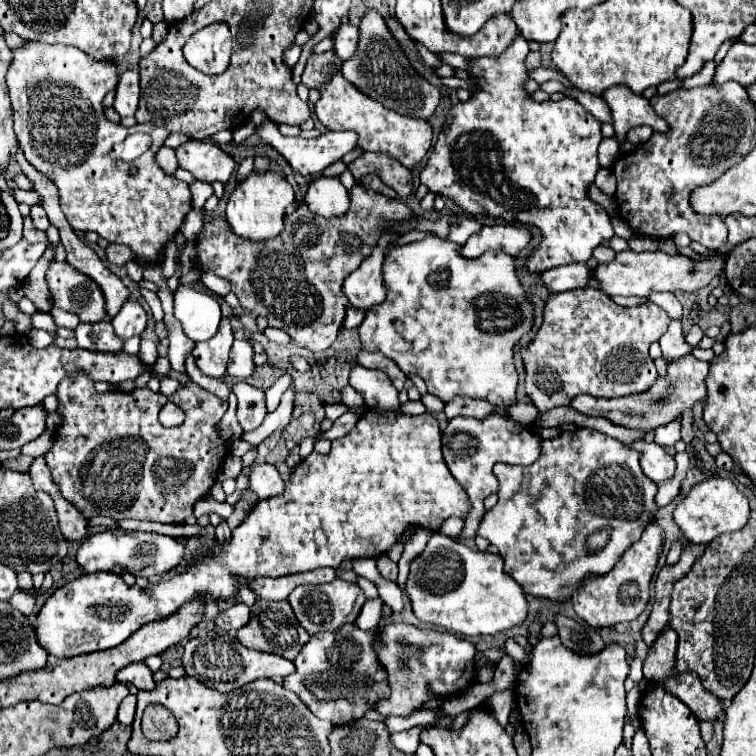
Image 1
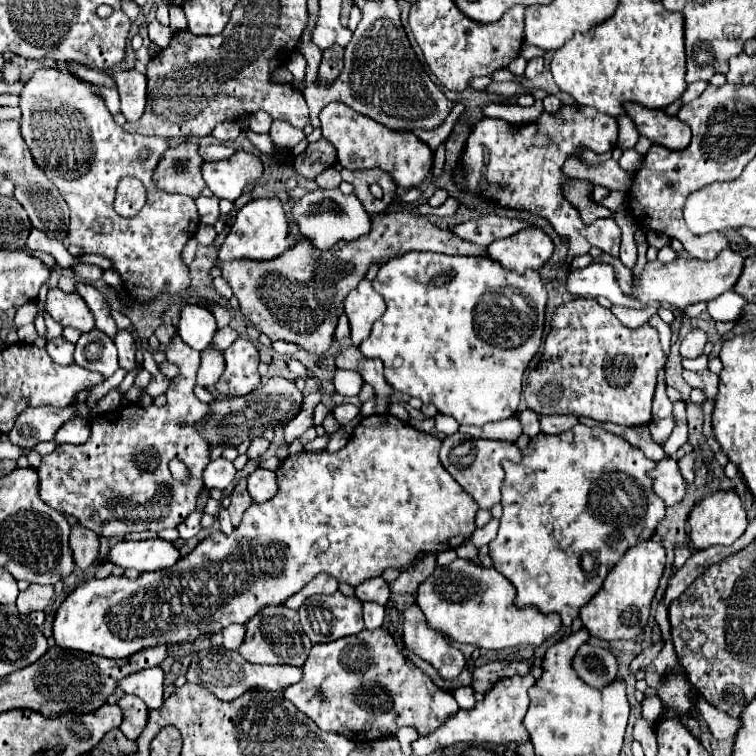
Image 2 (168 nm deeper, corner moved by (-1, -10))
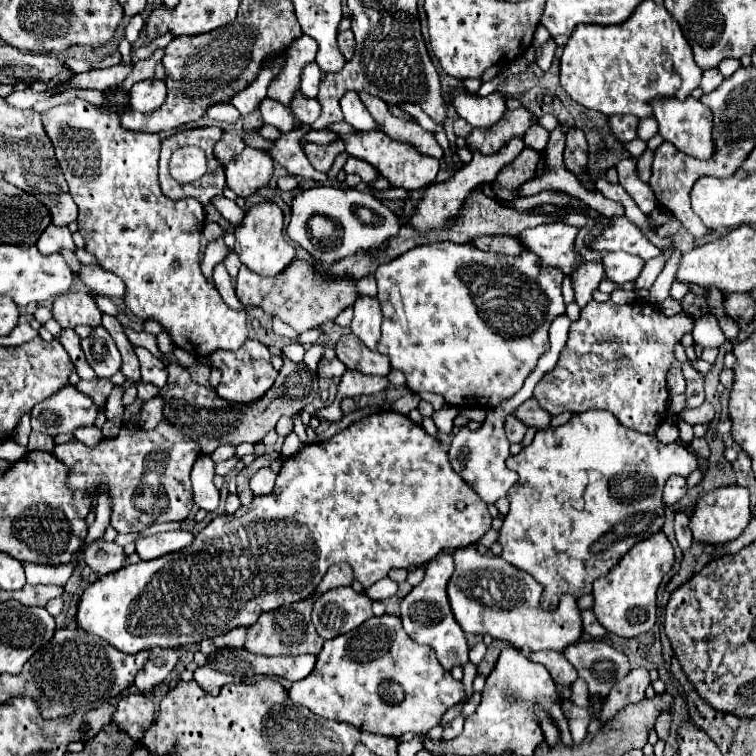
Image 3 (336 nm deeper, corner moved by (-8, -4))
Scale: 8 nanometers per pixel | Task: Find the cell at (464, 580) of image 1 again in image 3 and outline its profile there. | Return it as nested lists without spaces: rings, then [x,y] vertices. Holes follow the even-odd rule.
[[[474,545],[454,551],[456,571],[448,583],[448,597],[456,621],[466,633],[492,635],[494,639],[508,641],[522,651],[558,651],[562,653],[568,645],[578,643],[582,637],[582,617],[576,597],[562,597],[554,611],[540,607],[542,585],[516,569],[514,565],[494,555],[480,555]]]

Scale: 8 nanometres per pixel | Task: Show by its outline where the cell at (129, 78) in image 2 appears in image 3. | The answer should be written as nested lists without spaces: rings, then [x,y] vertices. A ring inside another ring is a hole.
[[[140,81],[130,89],[130,107],[140,113],[150,113],[158,109],[166,99],[164,81]]]

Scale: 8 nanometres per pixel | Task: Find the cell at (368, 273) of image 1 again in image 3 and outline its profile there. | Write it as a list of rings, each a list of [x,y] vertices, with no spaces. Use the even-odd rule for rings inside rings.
[[[358,297],[354,303],[354,319],[352,319],[352,333],[372,351],[380,341],[380,303],[374,297]]]

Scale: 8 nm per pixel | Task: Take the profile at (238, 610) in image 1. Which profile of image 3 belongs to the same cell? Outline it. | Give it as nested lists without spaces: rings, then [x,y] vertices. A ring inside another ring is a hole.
[[[238,627],[238,629],[232,629],[230,633],[216,637],[214,645],[218,649],[240,649],[240,647],[244,647],[244,637],[246,637],[246,629]]]

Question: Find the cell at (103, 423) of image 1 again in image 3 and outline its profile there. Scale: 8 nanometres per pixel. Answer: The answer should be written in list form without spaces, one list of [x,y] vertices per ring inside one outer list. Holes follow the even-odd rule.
[[[160,421],[160,425],[154,431],[136,429],[130,431],[128,427],[122,427],[118,437],[100,441],[98,447],[86,447],[80,441],[70,441],[64,445],[54,447],[54,455],[70,469],[68,485],[72,489],[96,489],[104,483],[110,487],[112,495],[112,519],[110,525],[118,533],[136,533],[144,531],[146,527],[154,523],[168,523],[168,521],[184,521],[190,517],[190,511],[194,507],[192,503],[192,485],[186,485],[186,473],[192,471],[194,461],[200,457],[200,445],[186,435],[182,435],[176,427],[172,427],[168,421]]]

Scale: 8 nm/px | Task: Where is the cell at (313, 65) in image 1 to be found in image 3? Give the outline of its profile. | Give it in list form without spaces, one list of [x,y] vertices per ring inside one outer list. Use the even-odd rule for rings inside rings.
[[[350,29],[338,33],[338,47],[340,47],[342,55],[346,57],[346,61],[352,59],[352,55],[354,55],[354,33]]]

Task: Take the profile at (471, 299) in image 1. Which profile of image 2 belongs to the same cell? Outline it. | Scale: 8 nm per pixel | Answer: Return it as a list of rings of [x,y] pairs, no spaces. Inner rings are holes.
[[[411,251],[405,253],[397,259],[391,259],[387,263],[381,265],[375,281],[373,281],[373,289],[385,299],[387,303],[387,311],[373,323],[371,335],[359,345],[359,351],[365,357],[377,357],[383,361],[385,365],[385,379],[387,383],[391,383],[391,387],[395,391],[407,393],[411,397],[419,397],[423,403],[433,403],[437,407],[439,413],[447,413],[453,415],[457,419],[457,423],[473,423],[473,425],[485,425],[491,421],[501,421],[507,419],[511,415],[517,413],[517,405],[519,405],[519,397],[521,397],[521,387],[523,387],[523,373],[529,365],[529,361],[533,359],[533,355],[539,351],[541,345],[541,337],[543,337],[543,323],[545,323],[545,303],[547,303],[547,291],[545,285],[539,279],[539,273],[533,269],[527,269],[523,275],[515,273],[515,271],[507,271],[503,269],[499,263],[491,261],[489,257],[475,257],[475,255],[443,255],[443,253],[429,253],[429,251]],[[511,291],[519,291],[521,301],[511,301],[509,295]]]

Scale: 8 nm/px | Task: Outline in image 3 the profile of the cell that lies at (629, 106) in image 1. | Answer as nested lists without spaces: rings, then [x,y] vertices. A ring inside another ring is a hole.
[[[688,97],[684,101],[678,99],[658,99],[650,103],[654,109],[654,117],[660,125],[660,135],[676,145],[676,149],[684,151],[686,155],[698,157],[698,159],[710,159],[714,155],[714,137],[712,137],[712,113],[706,105],[702,105],[698,99]]]

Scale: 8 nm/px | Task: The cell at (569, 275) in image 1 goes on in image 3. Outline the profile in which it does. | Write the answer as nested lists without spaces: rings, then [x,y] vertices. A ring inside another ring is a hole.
[[[606,253],[604,255],[604,267],[606,267],[606,277],[614,283],[626,283],[626,281],[636,281],[640,271],[644,269],[644,259],[638,255],[630,253]]]

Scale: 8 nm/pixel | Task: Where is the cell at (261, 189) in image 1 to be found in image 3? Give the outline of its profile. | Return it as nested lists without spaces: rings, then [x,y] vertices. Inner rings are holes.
[[[260,203],[250,207],[250,211],[242,221],[242,227],[238,227],[234,235],[236,235],[234,251],[240,257],[242,265],[264,277],[276,277],[296,259],[296,245],[284,239],[284,213],[276,203]]]

